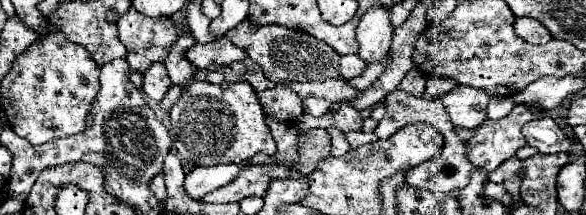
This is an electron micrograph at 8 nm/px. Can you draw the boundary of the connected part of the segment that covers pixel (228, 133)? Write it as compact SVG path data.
M193 81L187 89L183 89L179 101L171 109L171 137L177 153L193 165L239 165L257 153L271 157L277 151L259 99L245 81L229 87Z

